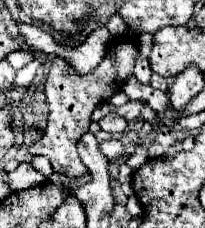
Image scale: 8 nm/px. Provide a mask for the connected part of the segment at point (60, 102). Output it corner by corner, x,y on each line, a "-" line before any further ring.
116,37
108,45
106,55
98,63
98,67
88,75
76,75
74,67
62,57
54,59
52,65
50,65
46,83
44,83
46,101
48,101
48,107
50,107
48,127
44,131
44,137
30,147
30,153
48,157
50,163
52,163
52,169
60,171
68,177
80,177
80,175
88,173
88,169
80,163
80,157
78,157
78,151
76,151
76,139
80,139
80,135
84,135
88,131
88,125
90,125
88,115
100,103
108,101
114,93
118,93
124,87
126,79
132,77
136,55
138,55
136,41
132,41
130,37

